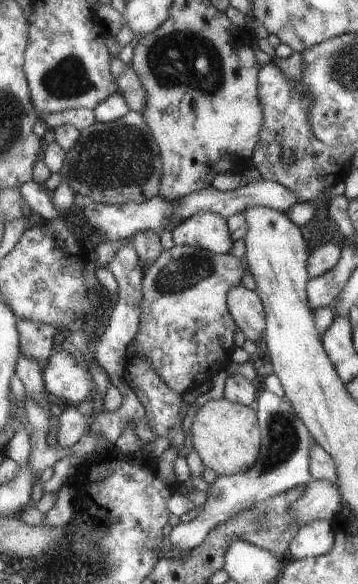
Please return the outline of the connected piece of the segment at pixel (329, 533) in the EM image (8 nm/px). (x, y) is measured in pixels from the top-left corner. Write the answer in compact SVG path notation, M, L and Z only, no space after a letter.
M330 520L304 524L291 541L289 552L293 559L303 560L329 554L335 546L336 532Z

